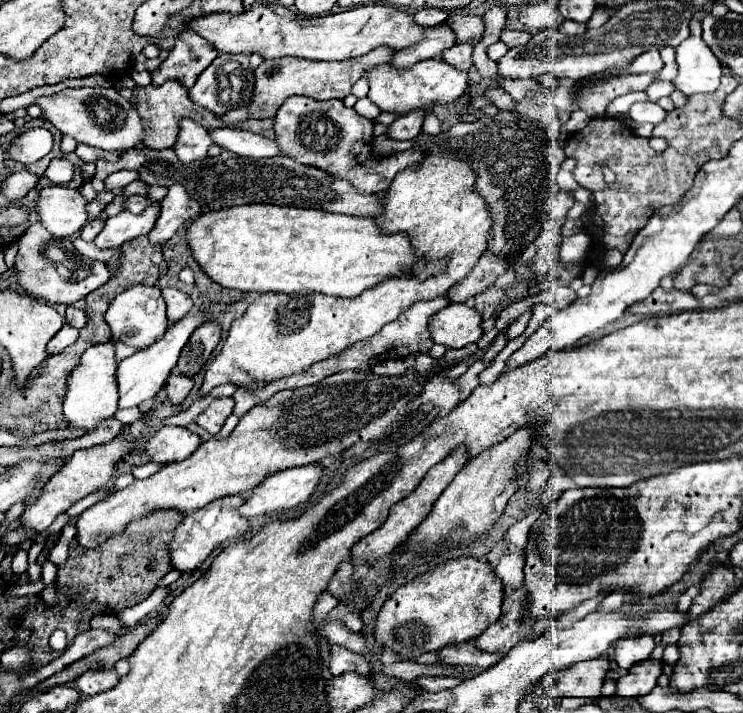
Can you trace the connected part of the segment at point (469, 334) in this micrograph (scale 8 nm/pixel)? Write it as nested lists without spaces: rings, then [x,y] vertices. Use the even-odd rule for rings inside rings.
[[[450,303],[432,315],[428,331],[434,343],[446,345],[450,349],[474,343],[482,335],[482,317],[476,309],[464,303]]]

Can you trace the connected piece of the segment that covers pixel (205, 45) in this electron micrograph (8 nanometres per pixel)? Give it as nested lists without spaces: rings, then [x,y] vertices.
[[[188,29],[176,35],[176,45],[184,45],[184,49],[176,47],[170,51],[160,69],[152,73],[152,83],[158,85],[160,81],[164,83],[168,79],[176,79],[186,89],[190,89],[198,75],[218,57],[218,53],[206,39],[200,39],[200,35]]]

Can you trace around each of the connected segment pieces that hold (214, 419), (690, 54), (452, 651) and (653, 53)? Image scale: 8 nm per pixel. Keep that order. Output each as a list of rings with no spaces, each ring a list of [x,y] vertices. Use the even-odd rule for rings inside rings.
[[[232,397],[212,399],[212,403],[198,415],[196,423],[198,423],[200,427],[204,427],[208,433],[216,435],[216,433],[222,429],[224,421],[230,417],[232,409],[234,409],[234,399],[232,399]]]
[[[690,19],[690,35],[676,47],[678,75],[676,87],[684,95],[712,93],[720,85],[722,65],[710,47],[702,39],[702,25],[698,19]]]
[[[472,641],[462,643],[462,645],[452,645],[452,647],[444,647],[440,651],[440,659],[446,665],[472,665],[478,667],[482,671],[490,669],[492,665],[496,665],[504,655],[498,653],[486,653],[482,649],[476,649]]]
[[[650,49],[650,51],[646,51],[646,55],[638,55],[638,59],[634,59],[632,67],[628,67],[624,71],[628,71],[628,73],[642,73],[642,71],[658,73],[662,67],[664,67],[664,63],[660,59],[658,49]]]

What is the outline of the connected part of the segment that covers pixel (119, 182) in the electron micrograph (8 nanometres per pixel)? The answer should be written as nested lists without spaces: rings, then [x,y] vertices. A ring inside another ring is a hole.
[[[116,171],[104,183],[106,183],[106,189],[112,191],[116,187],[126,187],[128,183],[132,183],[136,179],[138,179],[138,173],[136,171]]]

